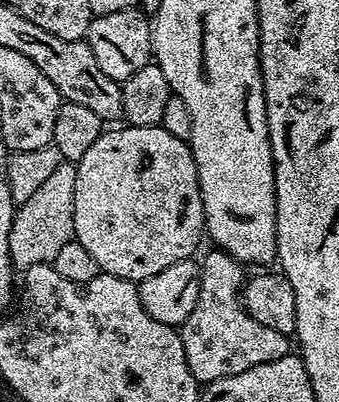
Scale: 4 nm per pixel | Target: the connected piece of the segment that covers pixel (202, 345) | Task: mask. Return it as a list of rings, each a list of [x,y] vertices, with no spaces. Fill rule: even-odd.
[[[210,249],[210,252],[200,259],[200,266],[202,284],[196,297],[196,309],[188,313],[180,328],[184,357],[188,357],[188,369],[192,369],[192,377],[196,377],[199,384],[220,381],[224,377],[244,373],[244,369],[268,365],[268,361],[280,361],[280,357],[291,354],[291,340],[276,333],[276,329],[268,329],[268,325],[260,325],[260,321],[253,319],[246,312],[236,291],[222,280],[241,280],[243,264],[232,258],[227,251]]]

